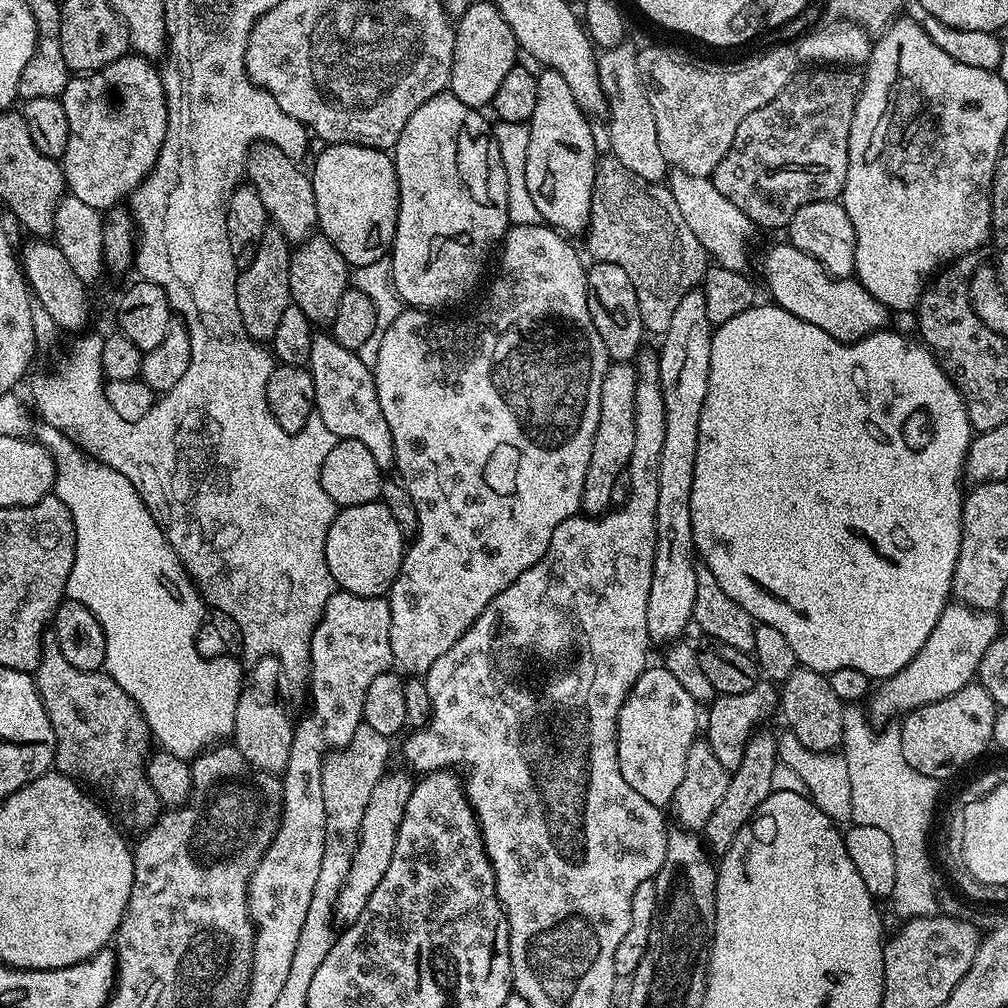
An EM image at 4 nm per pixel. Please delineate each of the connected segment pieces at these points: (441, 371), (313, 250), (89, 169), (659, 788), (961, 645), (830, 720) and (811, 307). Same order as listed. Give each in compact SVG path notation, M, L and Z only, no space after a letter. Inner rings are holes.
M544 222L530 226L511 225L498 252L500 273L493 278L484 301L465 320L439 320L436 317L439 315L431 311L405 307L398 318L390 322L382 338L374 367L376 389L386 426L390 426L390 434L394 438L395 471L400 471L399 479L408 487L410 498L414 498L414 506L418 510L418 528L407 545L398 578L386 597L392 623L392 658L395 667L409 677L427 676L430 666L434 666L434 662L438 662L438 658L442 658L442 654L446 654L446 650L450 650L450 646L454 646L454 642L470 630L478 614L482 614L482 610L486 610L486 606L490 606L490 602L498 598L498 594L502 594L502 590L506 590L518 574L530 570L530 566L546 554L546 546L550 546L554 530L558 530L566 518L581 511L582 486L586 482L586 466L590 466L590 450L594 430L598 426L602 378L610 361L606 346L602 346L602 338L598 338L598 330L594 330L594 322L590 318L586 264L580 261L575 246L563 239L565 237L559 231Z
M314 234L292 252L290 290L292 303L297 304L314 326L330 326L338 314L338 302L350 287L350 266L338 250L322 234Z
M129 54L118 58L114 62L110 62L105 68L100 68L97 72L89 72L87 74L76 74L71 77L63 94L64 109L66 110L66 122L70 122L70 134L66 142L66 150L62 157L62 167L64 170L64 182L67 191L74 198L79 198L82 202L86 202L86 206L94 206L101 210L112 210L121 202L120 199L131 197L132 193L140 187L145 176L149 176L152 167L156 165L158 154L164 145L166 138L166 126L168 125L168 107L166 106L166 94L164 93L164 78L161 69L156 69L151 59L146 56L138 56Z
M649 666L628 691L616 719L616 753L622 778L646 798L656 800L664 792L664 772L676 772L676 764L686 764L686 754L698 738L696 732L698 701L686 694L681 686L662 666Z
M950 602L942 610L934 630L930 630L930 638L914 654L914 658L898 674L888 677L879 685L880 688L871 693L872 712L880 722L888 722L891 716L907 714L913 708L921 708L924 704L938 702L942 698L950 698L967 684L973 683L979 673L982 654L1001 635L1002 625L995 611L977 612L967 604Z
M799 666L778 688L778 708L784 711L787 731L802 742L808 750L835 753L843 745L842 714L845 705L841 704L838 694L830 690L827 675Z
M790 242L783 243L774 245L764 256L764 284L768 287L769 294L772 295L769 296L771 303L777 304L782 310L786 310L798 318L802 318L802 322L810 322L814 326L826 330L826 334L830 334L830 338L835 340L845 342L860 340L872 332L878 332L889 327L890 310L882 302L878 302L878 298L870 295L860 285L859 280L855 278L833 278L817 260L810 258L810 254L798 250Z

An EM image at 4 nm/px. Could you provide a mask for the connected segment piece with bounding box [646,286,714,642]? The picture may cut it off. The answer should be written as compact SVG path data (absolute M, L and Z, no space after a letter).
M703 287L691 288L678 302L670 318L670 326L662 334L658 347L660 381L666 414L666 438L662 438L662 462L658 466L658 514L656 515L656 545L654 546L654 574L650 578L650 598L646 602L646 630L649 641L676 642L693 623L694 593L698 587L696 543L690 526L690 490L694 486L694 458L698 450L698 422L706 402L710 378L710 346L714 326L706 318L706 294Z

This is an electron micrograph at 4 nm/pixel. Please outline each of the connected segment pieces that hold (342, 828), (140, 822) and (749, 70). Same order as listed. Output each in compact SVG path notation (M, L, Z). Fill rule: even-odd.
M360 723L354 730L354 738L335 754L329 755L324 762L322 772L322 794L326 798L328 815L328 835L340 840L355 841L360 835L362 814L366 814L366 802L374 794L374 786L386 775L384 768L388 764L388 755L392 748L389 737L378 734L378 730L365 723Z
M45 639L42 648L34 679L54 726L55 771L87 785L95 799L114 814L117 825L151 828L160 817L162 805L148 781L146 765L154 741L142 710L107 671L87 672L70 666L55 639Z
M660 44L654 45L653 48L641 47L639 49L638 74L642 78L642 86L646 90L646 98L650 98L650 110L654 110L654 126L658 126L658 146L662 146L662 154L666 158L666 162L675 171L694 174L695 176L711 177L716 171L718 162L722 162L722 158L726 158L726 150L732 148L734 134L740 132L743 120L750 114L754 114L754 110L762 110L766 106L766 102L774 99L789 84L793 76L796 75L798 71L798 57L795 47L768 46L763 50L765 52L760 52L757 56L744 56L741 60L730 61L729 64L715 64L712 60L699 60L698 57L691 56L690 53L683 52L680 48L663 48Z

